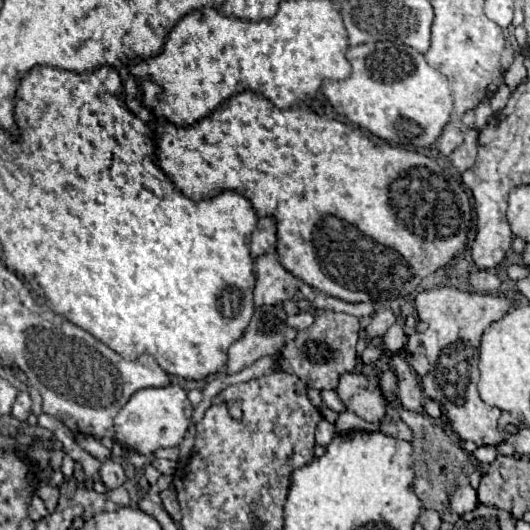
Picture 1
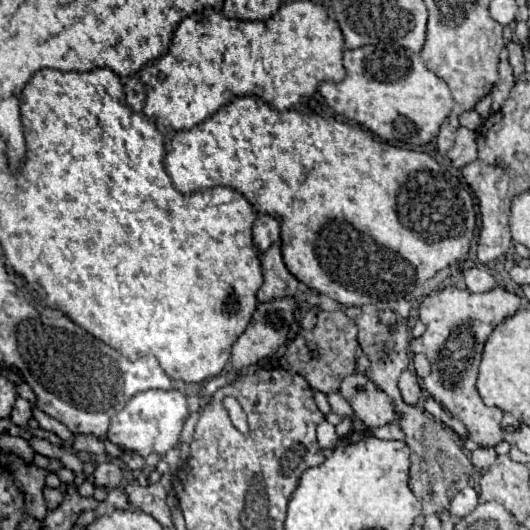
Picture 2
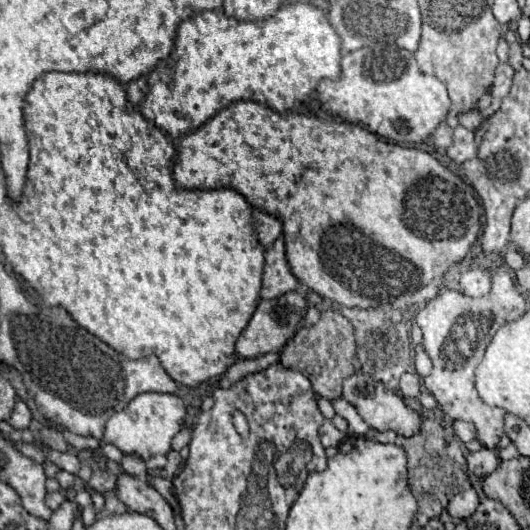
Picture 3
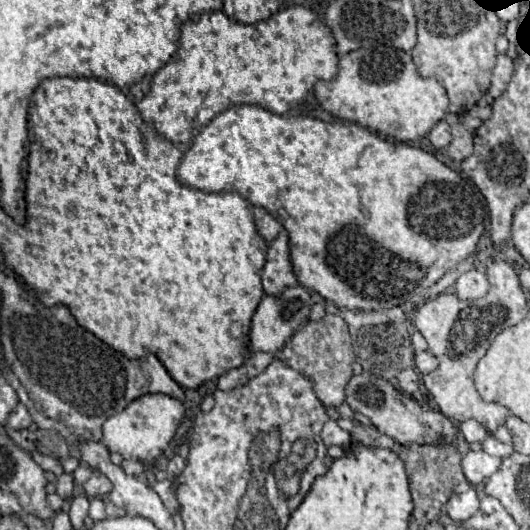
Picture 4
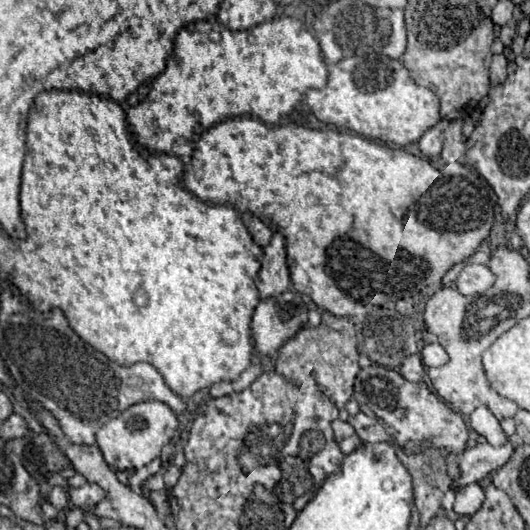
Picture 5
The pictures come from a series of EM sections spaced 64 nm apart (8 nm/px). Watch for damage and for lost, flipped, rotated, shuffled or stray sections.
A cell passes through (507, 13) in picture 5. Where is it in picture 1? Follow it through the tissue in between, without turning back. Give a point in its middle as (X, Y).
(500, 7)

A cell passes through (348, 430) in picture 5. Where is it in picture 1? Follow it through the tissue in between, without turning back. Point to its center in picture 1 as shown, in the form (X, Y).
(326, 432)

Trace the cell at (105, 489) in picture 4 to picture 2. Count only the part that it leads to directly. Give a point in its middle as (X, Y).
(108, 476)

